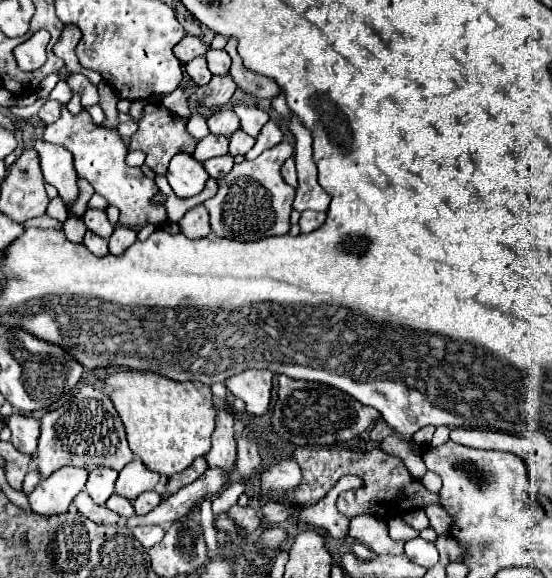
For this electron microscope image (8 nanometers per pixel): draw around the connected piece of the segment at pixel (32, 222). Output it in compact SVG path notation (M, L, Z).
M46 214L26 221L23 228L61 228L61 224L53 218L49 218Z

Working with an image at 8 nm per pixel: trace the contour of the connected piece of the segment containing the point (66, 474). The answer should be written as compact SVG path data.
M61 468L29 494L31 510L39 516L55 516L67 512L73 498L85 488L87 472L83 468Z

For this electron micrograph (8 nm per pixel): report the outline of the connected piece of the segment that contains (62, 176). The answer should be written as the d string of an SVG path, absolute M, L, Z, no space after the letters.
M39 138L35 140L33 148L39 154L41 172L43 172L45 182L57 188L65 204L69 200L77 200L77 172L75 172L71 154L63 146L49 144Z

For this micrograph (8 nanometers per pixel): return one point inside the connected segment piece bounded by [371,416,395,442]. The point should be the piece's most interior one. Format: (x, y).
(381, 430)

